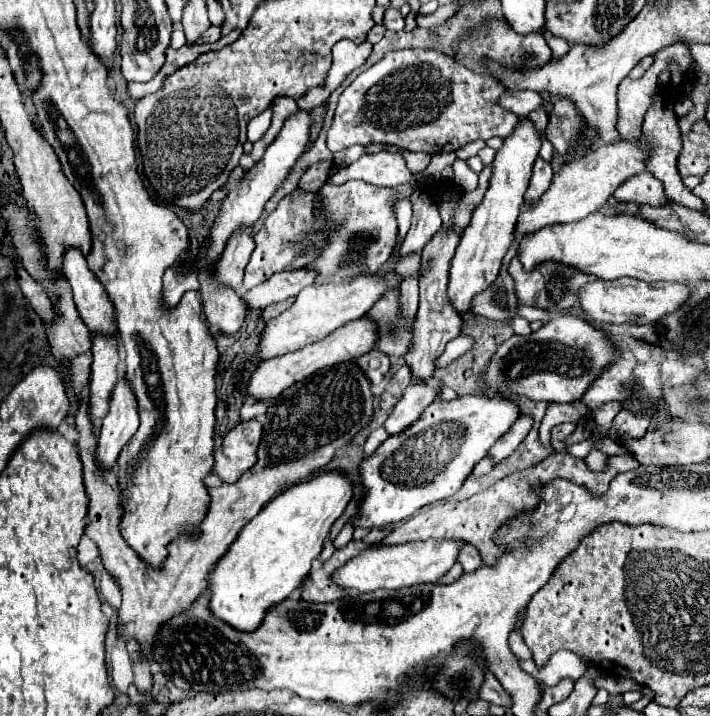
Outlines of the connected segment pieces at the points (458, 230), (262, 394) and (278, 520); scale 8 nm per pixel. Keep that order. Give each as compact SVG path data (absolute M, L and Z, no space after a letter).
M486 166L480 172L480 184L474 192L464 194L462 196L462 204L458 206L458 212L454 212L454 224L450 224L450 228L442 226L432 238L430 244L426 244L426 248L422 248L422 264L424 264L424 276L420 278L420 306L418 306L418 314L416 314L416 324L414 324L414 336L412 336L412 344L406 352L404 362L410 364L412 374L416 380L428 380L434 372L434 360L444 352L446 344L454 338L460 336L462 330L462 316L452 308L448 294L446 294L446 286L448 286L448 268L450 268L450 260L454 256L454 250L460 242L460 236L464 232L464 228L468 226L472 212L476 210L476 206L482 202L484 192L488 188L488 180L490 180L490 166Z
M362 316L358 320L352 320L348 324L344 324L342 328L334 330L330 336L326 336L324 340L310 344L306 348L300 348L296 352L288 352L284 356L278 358L270 358L266 362L262 362L258 366L258 370L252 374L250 384L246 394L256 398L256 400L274 400L282 394L282 390L286 390L288 386L292 386L298 380L308 378L310 374L314 374L316 370L346 362L346 360L356 360L360 356L364 356L366 352L370 352L378 342L378 326L370 316Z
M326 470L312 480L280 492L262 512L242 528L230 552L210 576L210 610L230 626L252 632L260 626L266 610L286 600L308 576L312 560L322 552L332 524L342 516L354 494L352 480L342 470Z

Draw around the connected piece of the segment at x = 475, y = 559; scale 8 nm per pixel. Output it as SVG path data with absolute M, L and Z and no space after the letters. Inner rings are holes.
M464 544L460 548L460 556L458 556L458 562L464 566L464 572L474 572L476 568L482 566L482 558L478 554L478 550L470 544Z

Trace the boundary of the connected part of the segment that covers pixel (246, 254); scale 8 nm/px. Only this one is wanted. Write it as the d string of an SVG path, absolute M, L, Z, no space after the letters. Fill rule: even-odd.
M246 228L246 232L234 232L230 238L230 244L226 244L226 252L220 258L216 276L224 284L236 288L236 292L244 292L242 286L242 276L244 268L250 260L250 254L254 250L254 238L252 238L252 228Z

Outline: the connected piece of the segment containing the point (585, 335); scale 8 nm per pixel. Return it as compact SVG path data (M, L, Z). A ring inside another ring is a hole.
M554 314L552 322L528 336L514 334L492 356L480 382L496 390L498 396L528 396L542 402L574 402L590 388L598 372L618 356L618 348L606 340L602 328L594 328L588 320L578 316Z

